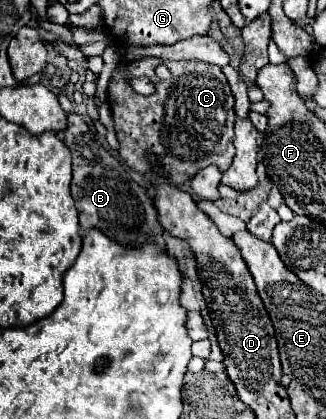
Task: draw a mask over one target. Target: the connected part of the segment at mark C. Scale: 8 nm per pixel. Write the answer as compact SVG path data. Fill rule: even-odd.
M140 59L130 63L124 71L116 69L110 77L108 83L108 105L114 117L114 129L116 129L116 137L120 141L120 157L126 161L128 167L132 167L134 171L142 173L142 175L150 175L152 173L152 155L158 157L164 175L174 183L184 183L186 179L192 179L200 169L208 167L208 165L216 165L222 173L228 169L228 165L232 163L234 157L234 121L236 121L236 113L234 113L234 97L232 91L228 87L228 81L222 73L222 69L218 65L210 65L210 63L200 63L200 61L166 61L164 65L170 69L170 79L160 81L154 73L156 65L163 63L159 59ZM146 75L154 85L156 85L156 93L154 95L138 95L128 81L132 77L142 77Z

